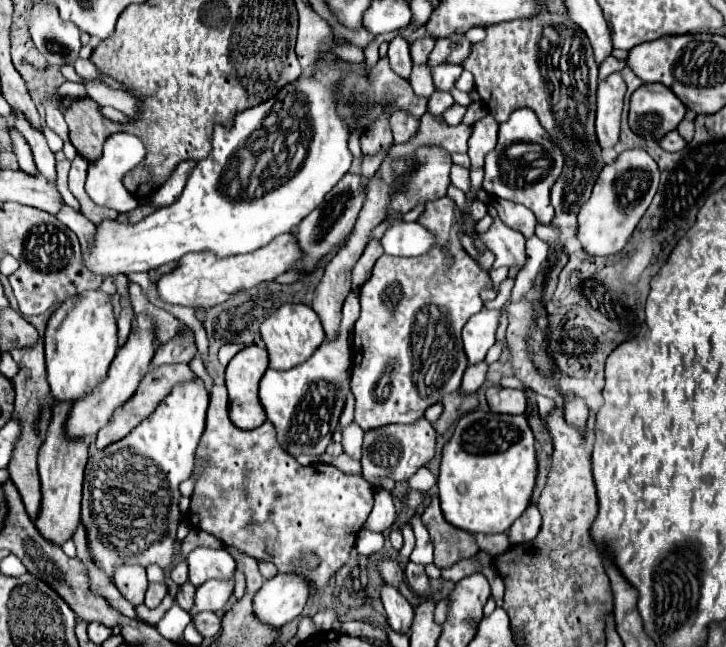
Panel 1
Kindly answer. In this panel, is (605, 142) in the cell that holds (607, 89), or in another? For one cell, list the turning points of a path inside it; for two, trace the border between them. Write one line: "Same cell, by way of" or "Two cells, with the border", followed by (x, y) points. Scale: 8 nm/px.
Same cell, by way of (600, 134)

